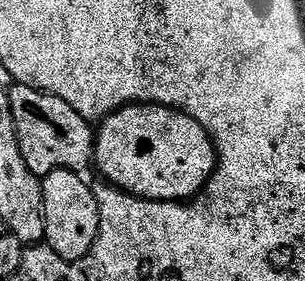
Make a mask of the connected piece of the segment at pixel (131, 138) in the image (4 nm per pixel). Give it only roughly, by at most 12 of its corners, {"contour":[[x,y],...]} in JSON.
{"contour":[[162,104],[96,128],[101,179],[189,201],[217,162],[207,128]]}

